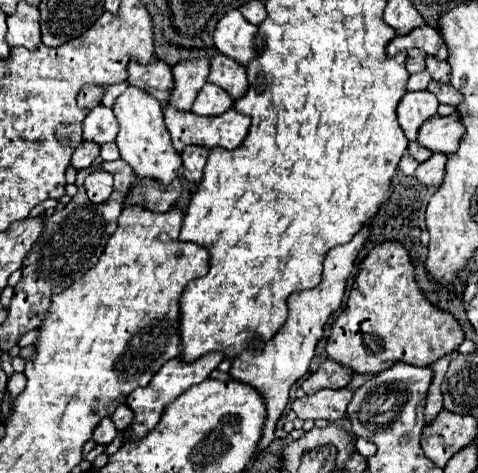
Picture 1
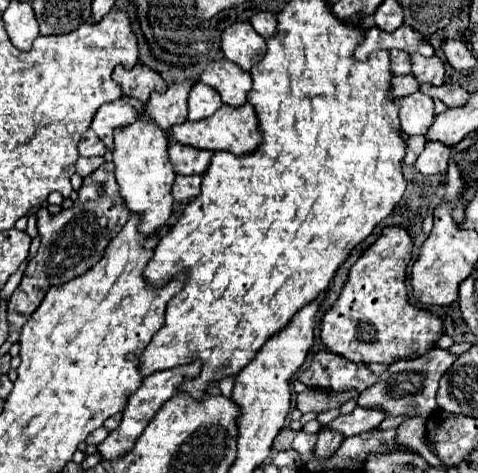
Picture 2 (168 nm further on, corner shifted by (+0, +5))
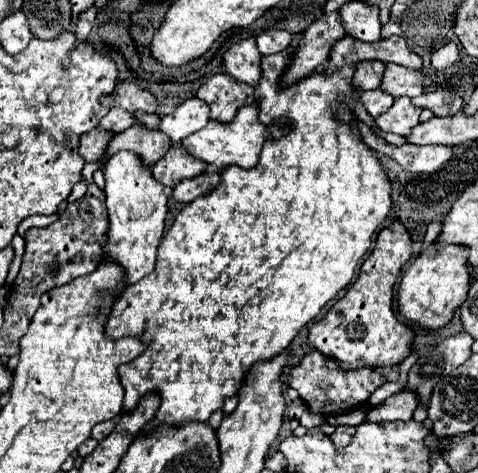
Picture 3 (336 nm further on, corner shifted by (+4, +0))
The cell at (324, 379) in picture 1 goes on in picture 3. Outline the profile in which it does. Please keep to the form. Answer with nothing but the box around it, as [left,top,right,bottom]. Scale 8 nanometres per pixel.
[288,352,386,416]

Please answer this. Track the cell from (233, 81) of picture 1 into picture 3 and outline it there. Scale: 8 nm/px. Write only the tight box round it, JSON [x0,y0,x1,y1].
[196,74,254,122]

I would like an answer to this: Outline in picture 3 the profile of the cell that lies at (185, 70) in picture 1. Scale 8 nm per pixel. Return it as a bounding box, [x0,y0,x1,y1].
[108,124,170,164]

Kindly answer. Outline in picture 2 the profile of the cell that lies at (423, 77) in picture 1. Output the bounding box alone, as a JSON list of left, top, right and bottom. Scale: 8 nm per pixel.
[388,75,418,101]

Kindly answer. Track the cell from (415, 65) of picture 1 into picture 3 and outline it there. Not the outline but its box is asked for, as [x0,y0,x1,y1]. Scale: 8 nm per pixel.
[354,60,386,90]

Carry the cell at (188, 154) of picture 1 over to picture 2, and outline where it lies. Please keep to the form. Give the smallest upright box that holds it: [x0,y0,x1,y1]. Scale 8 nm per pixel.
[168,143,212,175]

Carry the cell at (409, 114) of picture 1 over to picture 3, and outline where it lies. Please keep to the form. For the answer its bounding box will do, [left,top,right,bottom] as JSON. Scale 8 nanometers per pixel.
[376,98,422,136]

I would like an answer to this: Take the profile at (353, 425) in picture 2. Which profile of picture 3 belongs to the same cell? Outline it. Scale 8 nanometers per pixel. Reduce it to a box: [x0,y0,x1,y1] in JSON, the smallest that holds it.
[366,392,416,422]

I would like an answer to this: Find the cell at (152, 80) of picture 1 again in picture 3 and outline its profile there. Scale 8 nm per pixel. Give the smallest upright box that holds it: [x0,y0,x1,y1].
[102,82,158,114]

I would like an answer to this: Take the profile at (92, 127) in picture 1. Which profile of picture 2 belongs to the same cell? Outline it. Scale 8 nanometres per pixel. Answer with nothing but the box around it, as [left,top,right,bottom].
[92,99,138,151]

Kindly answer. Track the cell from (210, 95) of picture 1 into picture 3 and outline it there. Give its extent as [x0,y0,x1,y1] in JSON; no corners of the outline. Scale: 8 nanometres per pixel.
[160,98,210,144]

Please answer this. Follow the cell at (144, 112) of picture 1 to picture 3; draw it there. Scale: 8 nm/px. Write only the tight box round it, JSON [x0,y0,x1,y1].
[104,150,168,284]

